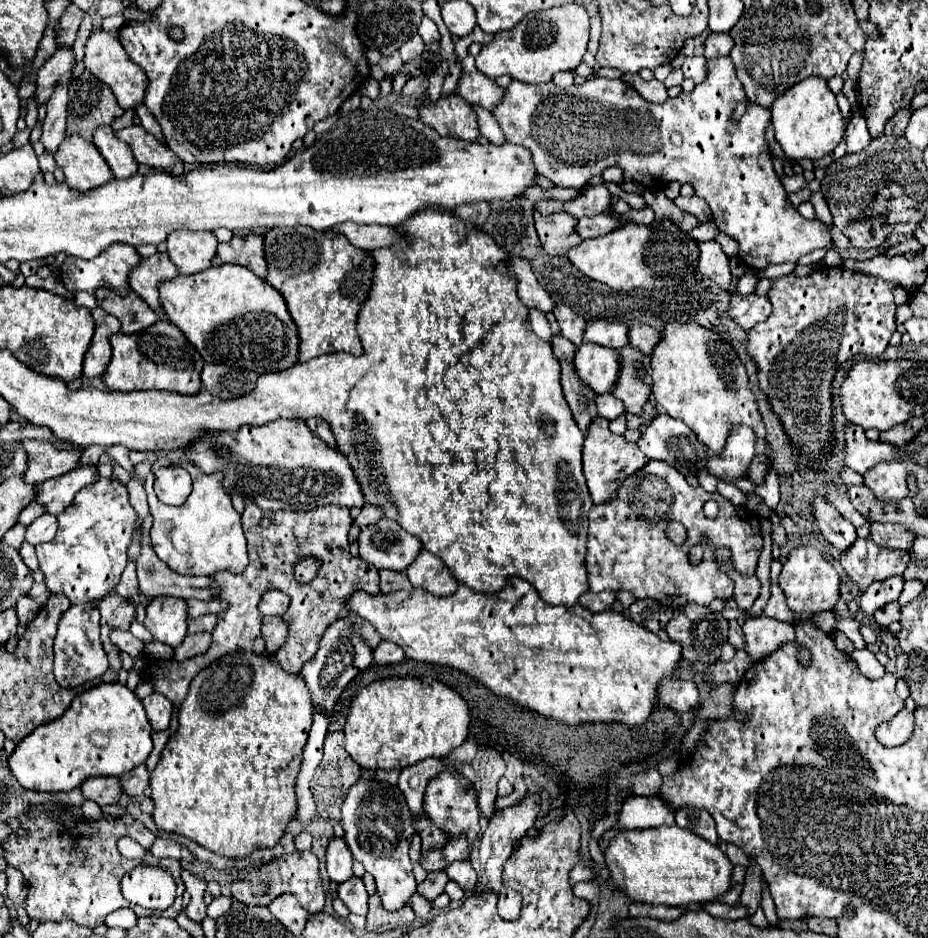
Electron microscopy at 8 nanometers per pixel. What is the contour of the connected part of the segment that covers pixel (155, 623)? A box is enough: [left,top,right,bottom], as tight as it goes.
[144,597,186,647]

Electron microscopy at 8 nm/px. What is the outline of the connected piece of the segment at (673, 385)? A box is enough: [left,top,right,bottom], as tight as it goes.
[652,319,768,483]

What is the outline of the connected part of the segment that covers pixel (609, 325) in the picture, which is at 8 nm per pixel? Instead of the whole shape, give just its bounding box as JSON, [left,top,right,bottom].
[584,321,628,349]

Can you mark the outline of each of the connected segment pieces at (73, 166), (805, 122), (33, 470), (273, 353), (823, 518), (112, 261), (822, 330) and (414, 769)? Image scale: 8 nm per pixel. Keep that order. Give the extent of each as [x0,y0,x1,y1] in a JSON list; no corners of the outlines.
[[54,135,114,191],[770,77,844,161],[22,439,82,485],[160,265,298,375],[810,497,856,551],[60,243,142,293],[748,267,896,441],[397,757,446,815]]

